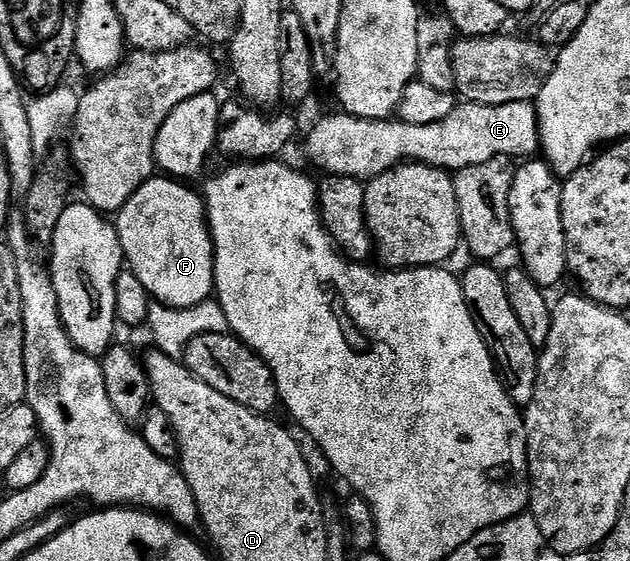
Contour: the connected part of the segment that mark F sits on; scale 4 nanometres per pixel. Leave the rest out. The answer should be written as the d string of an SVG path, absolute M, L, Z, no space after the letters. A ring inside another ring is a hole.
M154 176L149 178L135 192L135 196L131 196L131 200L127 200L127 204L123 204L123 208L118 210L115 215L117 235L125 253L125 262L127 263L128 269L132 270L135 276L139 276L143 288L147 288L150 299L156 300L160 305L174 306L175 308L191 308L200 302L210 301L215 294L213 288L213 235L209 233L209 219L205 212L205 203L202 195L198 191L196 194L195 191L188 190L185 186L188 185L184 181L174 180L168 176Z

